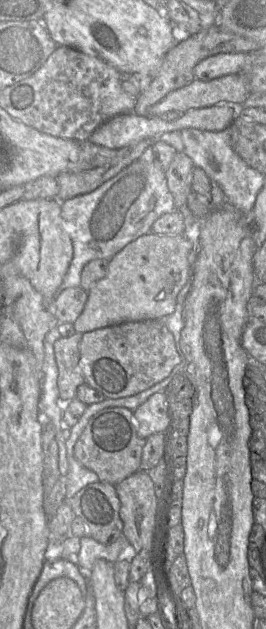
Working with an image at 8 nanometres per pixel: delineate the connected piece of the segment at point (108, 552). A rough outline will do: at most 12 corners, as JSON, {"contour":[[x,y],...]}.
{"contour":[[124,535],[111,544],[80,538],[73,560],[89,572],[98,559],[114,563],[129,544]]}

